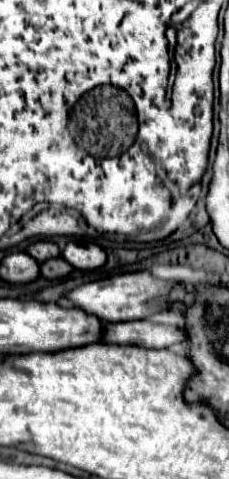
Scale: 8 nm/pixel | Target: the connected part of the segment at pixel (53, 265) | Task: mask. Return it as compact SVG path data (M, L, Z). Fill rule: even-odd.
M55 257L55 259L47 259L45 263L41 263L41 275L47 279L57 279L57 277L65 277L73 267L63 259L63 257Z

